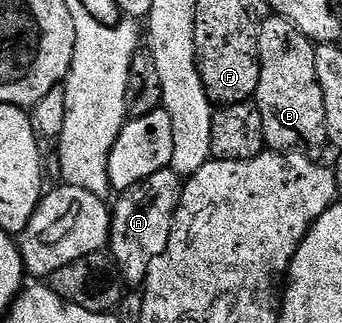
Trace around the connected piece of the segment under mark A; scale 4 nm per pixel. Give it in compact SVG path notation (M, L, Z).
M173 169L156 171L148 179L131 189L125 190L118 202L113 202L110 214L110 243L108 253L117 263L118 270L122 272L123 282L130 287L143 284L152 267L152 263L168 247L168 239L172 235L174 216L182 198L183 178L179 177Z

